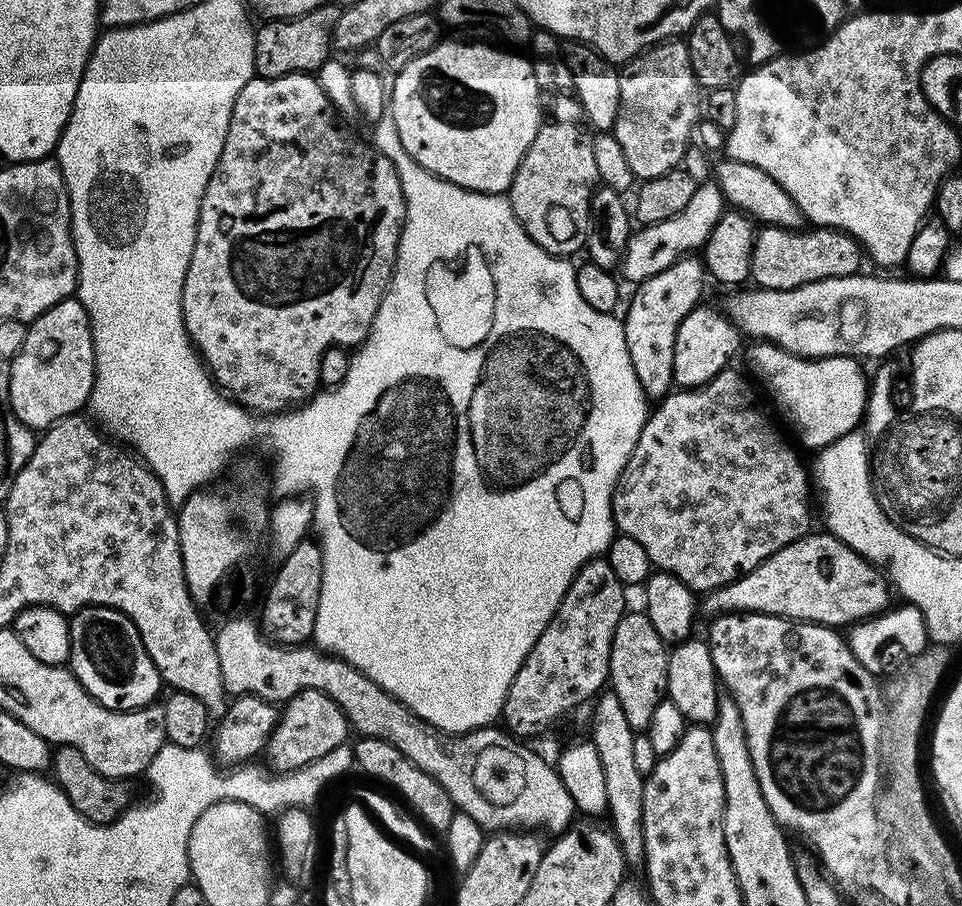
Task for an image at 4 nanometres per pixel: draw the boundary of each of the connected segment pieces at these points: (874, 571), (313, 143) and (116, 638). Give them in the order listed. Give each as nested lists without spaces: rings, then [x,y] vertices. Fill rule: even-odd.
[[[827,530],[815,532],[813,531],[800,540],[795,540],[790,546],[782,546],[782,550],[770,554],[770,558],[766,558],[766,562],[759,564],[742,578],[721,588],[713,588],[712,591],[703,593],[703,615],[705,612],[708,618],[715,618],[725,616],[728,612],[761,612],[771,616],[786,616],[790,620],[809,620],[811,624],[851,626],[888,611],[890,585],[883,571],[866,558],[862,558],[862,554],[850,550],[850,546],[846,546],[846,542],[842,542],[831,532]]]
[[[295,72],[294,74],[286,74],[278,78],[256,76],[250,82],[246,82],[246,86],[242,86],[242,90],[238,90],[238,98],[234,98],[234,110],[230,114],[230,126],[226,130],[226,142],[222,146],[222,154],[218,158],[218,166],[214,166],[214,174],[210,174],[210,182],[206,186],[204,197],[200,203],[198,226],[196,227],[196,241],[194,242],[194,254],[190,258],[190,266],[186,270],[186,278],[182,286],[184,325],[188,331],[189,338],[192,339],[192,345],[196,347],[196,351],[200,353],[200,359],[204,361],[208,371],[212,373],[212,379],[216,381],[216,384],[220,387],[220,391],[223,392],[225,396],[232,397],[236,403],[242,405],[243,408],[247,408],[249,412],[257,414],[286,412],[311,400],[321,387],[320,363],[322,362],[322,354],[326,354],[326,350],[330,350],[331,348],[352,350],[364,343],[364,339],[368,337],[369,330],[372,329],[374,318],[378,314],[378,306],[386,294],[389,282],[392,280],[392,271],[396,268],[396,251],[398,250],[400,235],[404,229],[404,215],[406,214],[406,202],[402,194],[402,182],[398,182],[398,170],[394,170],[394,162],[390,162],[390,158],[386,158],[386,154],[379,152],[365,137],[364,141],[362,137],[355,136],[355,134],[340,121],[340,116],[341,113],[335,105],[332,104],[330,98],[326,94],[326,90],[322,90],[319,79],[317,79],[315,75],[306,72]]]
[[[91,604],[88,608],[71,613],[68,629],[70,671],[99,704],[110,710],[133,712],[157,703],[162,689],[160,672],[154,666],[134,622],[130,622],[126,614]]]

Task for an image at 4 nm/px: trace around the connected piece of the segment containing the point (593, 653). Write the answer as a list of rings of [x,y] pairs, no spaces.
[[[597,558],[580,567],[546,630],[538,634],[538,642],[534,642],[518,674],[514,674],[514,682],[510,682],[510,690],[504,699],[502,724],[513,736],[528,738],[524,736],[542,735],[563,716],[570,715],[579,704],[587,705],[609,683],[610,646],[614,642],[614,630],[626,611],[624,592],[625,584],[620,581],[618,574],[614,574],[614,570],[610,570],[607,559]]]

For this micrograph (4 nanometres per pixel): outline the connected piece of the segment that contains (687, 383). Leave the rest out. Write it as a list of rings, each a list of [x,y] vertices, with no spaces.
[[[693,308],[686,318],[676,327],[674,338],[674,370],[673,381],[681,384],[681,389],[695,390],[700,388],[710,378],[714,378],[723,368],[729,367],[732,355],[740,348],[742,333],[723,311],[716,308]]]

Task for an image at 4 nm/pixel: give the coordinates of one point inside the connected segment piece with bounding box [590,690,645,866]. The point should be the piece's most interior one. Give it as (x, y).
(613, 737)

